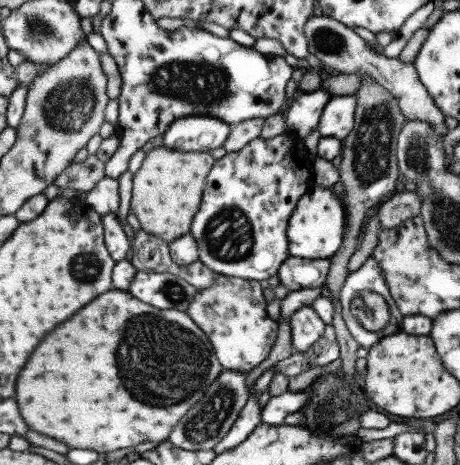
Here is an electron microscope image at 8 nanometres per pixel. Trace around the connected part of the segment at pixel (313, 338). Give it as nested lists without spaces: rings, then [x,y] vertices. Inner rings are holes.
[[[309,306],[298,309],[291,317],[292,345],[298,352],[308,350],[321,339],[325,322]]]

